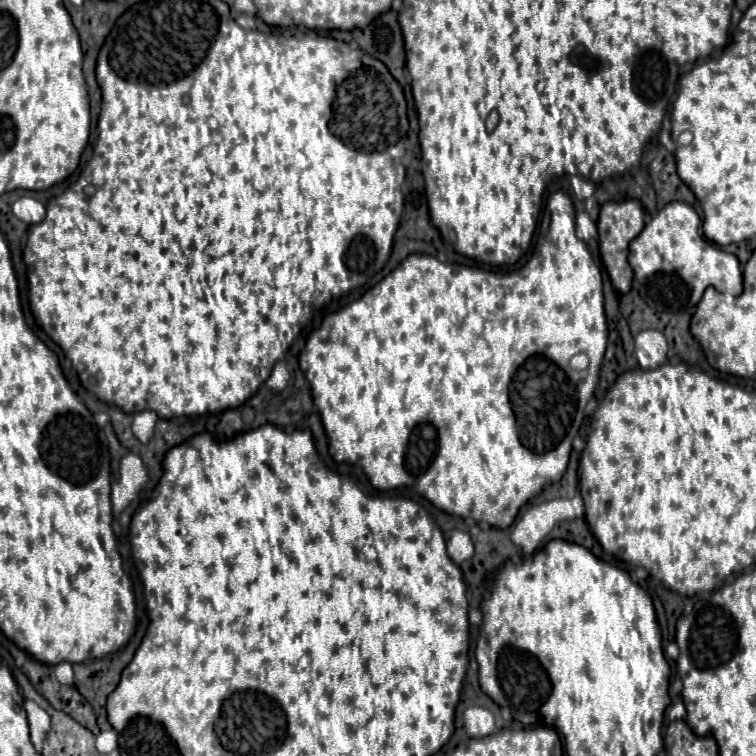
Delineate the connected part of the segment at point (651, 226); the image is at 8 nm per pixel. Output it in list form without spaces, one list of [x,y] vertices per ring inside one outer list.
[[[670,202],[666,204],[638,234],[630,244],[630,266],[634,270],[634,278],[638,282],[638,292],[642,300],[658,310],[658,312],[674,312],[674,314],[694,314],[694,308],[702,300],[702,294],[708,286],[714,286],[722,294],[740,296],[742,294],[742,266],[738,258],[730,252],[720,250],[716,244],[704,238],[702,220],[696,210],[686,202]]]

